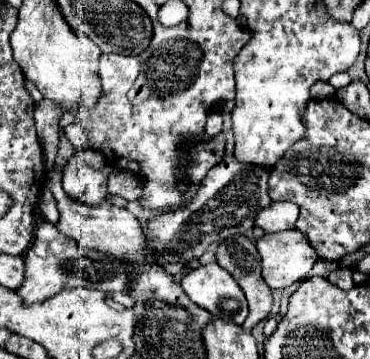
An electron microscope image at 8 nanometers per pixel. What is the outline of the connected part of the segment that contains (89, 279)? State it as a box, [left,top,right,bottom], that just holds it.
[17,223,129,303]

